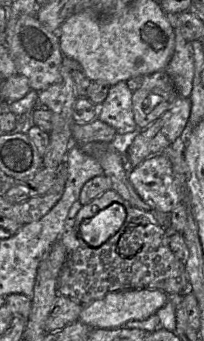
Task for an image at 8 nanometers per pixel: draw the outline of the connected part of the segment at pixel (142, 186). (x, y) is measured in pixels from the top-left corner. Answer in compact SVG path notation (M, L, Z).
M163 153L149 156L130 169L128 180L141 199L158 211L170 213L181 203L171 162Z

